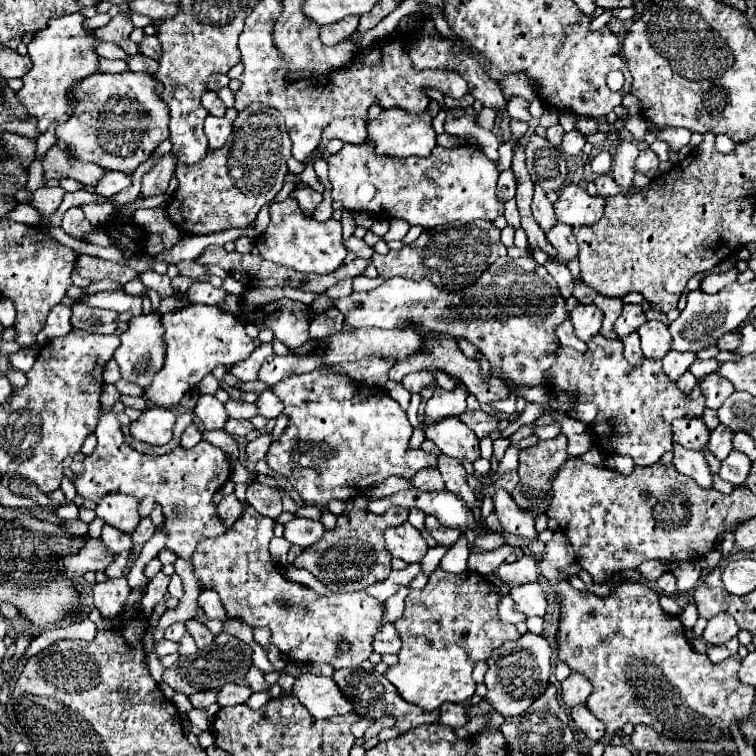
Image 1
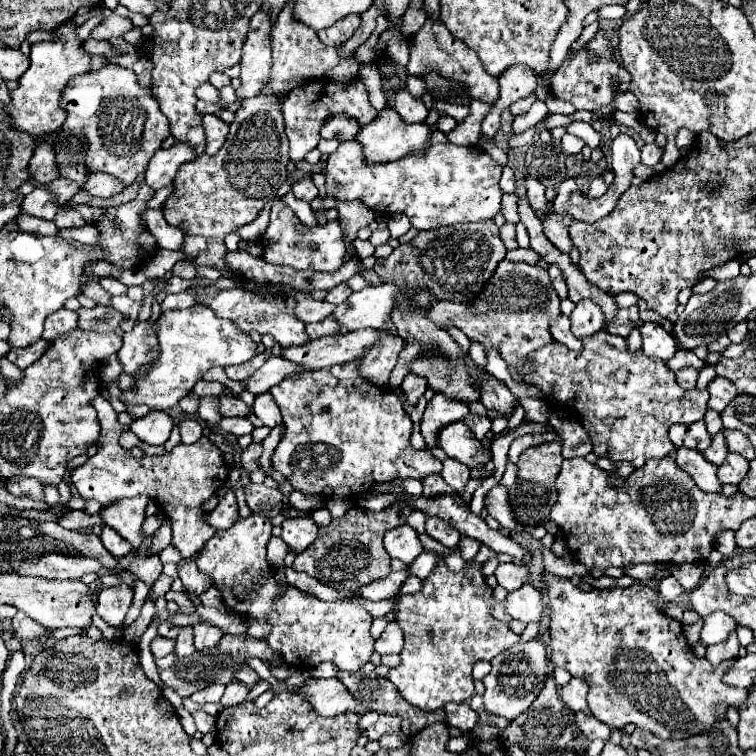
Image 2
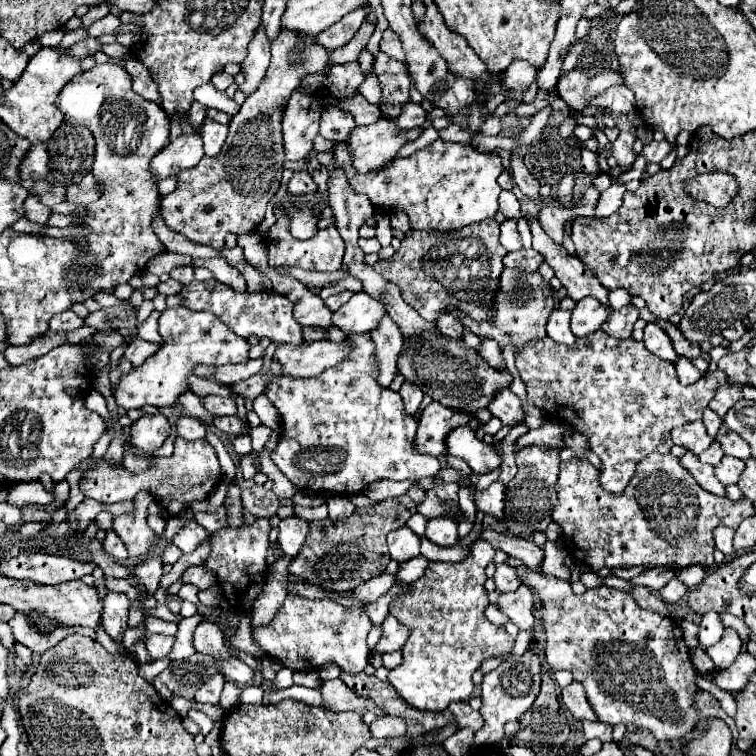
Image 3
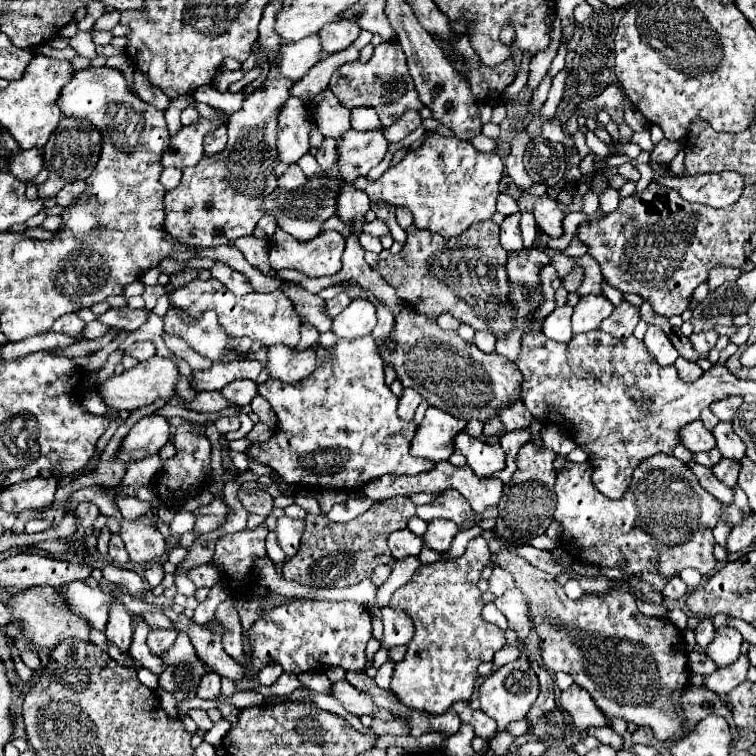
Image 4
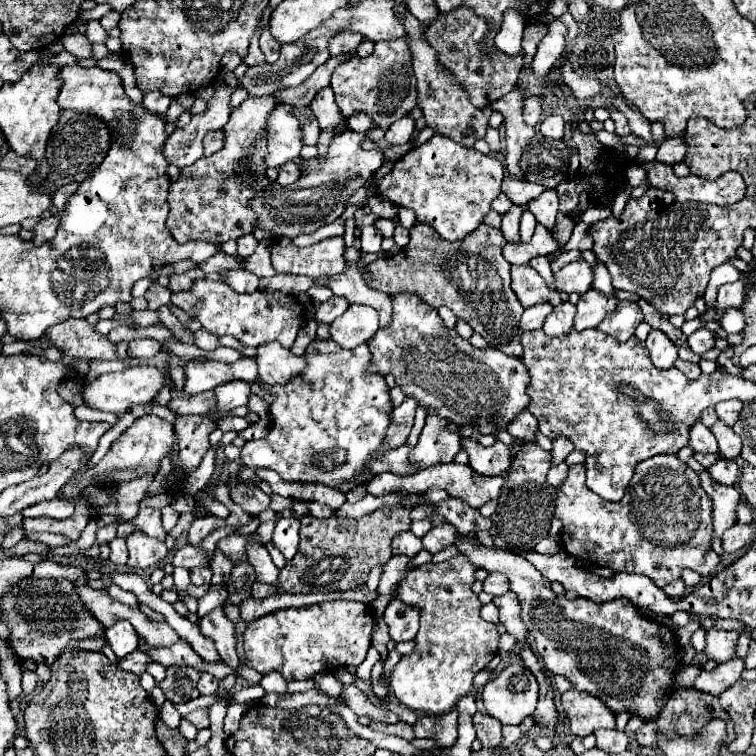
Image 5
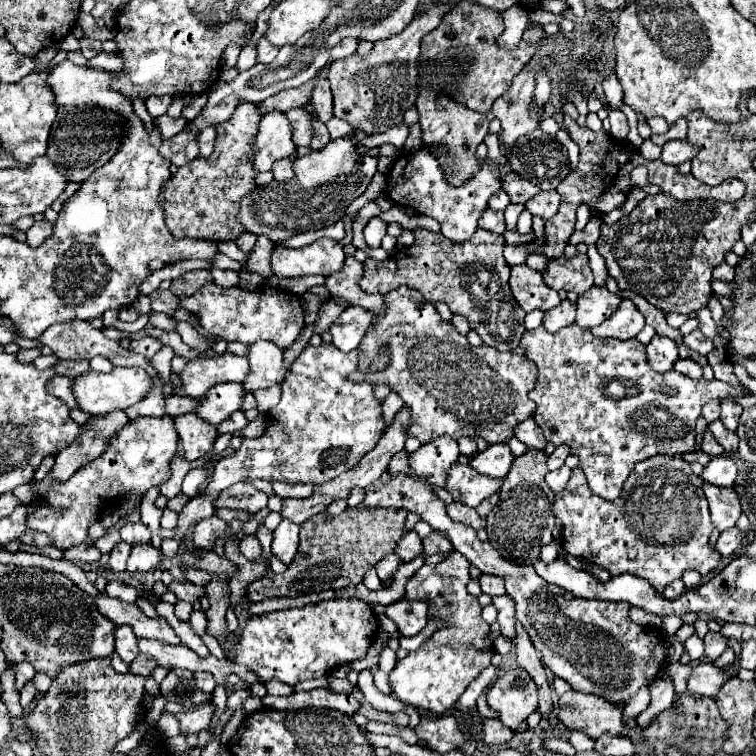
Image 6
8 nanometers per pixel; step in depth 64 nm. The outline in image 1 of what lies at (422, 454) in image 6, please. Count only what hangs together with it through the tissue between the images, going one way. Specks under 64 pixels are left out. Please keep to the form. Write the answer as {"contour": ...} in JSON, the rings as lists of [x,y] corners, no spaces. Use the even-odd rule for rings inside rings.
{"contour":[[[466,386],[456,388],[456,392],[448,392],[442,388],[434,388],[434,396],[426,402],[426,424],[440,422],[450,416],[460,416],[466,412]]]}

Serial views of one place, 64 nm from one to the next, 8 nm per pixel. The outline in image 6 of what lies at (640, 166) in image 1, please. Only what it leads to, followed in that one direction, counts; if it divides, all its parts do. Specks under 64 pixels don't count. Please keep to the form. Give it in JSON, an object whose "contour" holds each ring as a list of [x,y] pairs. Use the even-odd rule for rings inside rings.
{"contour":[[[670,140],[664,144],[660,158],[664,158],[668,164],[678,166],[686,160],[692,160],[696,154],[698,154],[698,146],[690,144],[688,140]]]}

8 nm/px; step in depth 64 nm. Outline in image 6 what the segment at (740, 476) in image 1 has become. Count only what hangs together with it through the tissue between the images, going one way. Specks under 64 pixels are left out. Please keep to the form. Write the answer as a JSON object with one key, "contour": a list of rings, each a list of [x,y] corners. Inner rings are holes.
{"contour":[[[728,456],[712,458],[704,466],[700,478],[702,478],[702,482],[718,486],[718,488],[732,488],[734,482],[736,482],[736,478],[738,478],[738,468],[736,468],[734,460],[728,458]]]}

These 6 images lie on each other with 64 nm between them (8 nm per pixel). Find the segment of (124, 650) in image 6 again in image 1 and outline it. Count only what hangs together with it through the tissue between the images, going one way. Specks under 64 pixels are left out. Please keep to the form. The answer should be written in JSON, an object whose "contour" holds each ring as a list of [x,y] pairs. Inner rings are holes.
{"contour":[[[114,578],[106,582],[98,582],[94,586],[94,606],[108,620],[114,620],[124,614],[124,602],[130,594],[130,586],[126,578]]]}

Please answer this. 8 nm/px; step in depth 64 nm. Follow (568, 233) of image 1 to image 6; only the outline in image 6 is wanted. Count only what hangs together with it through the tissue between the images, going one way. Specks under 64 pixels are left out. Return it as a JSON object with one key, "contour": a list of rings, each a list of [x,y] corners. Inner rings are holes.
{"contour":[[[556,190],[552,192],[538,192],[534,198],[530,198],[526,202],[526,208],[534,214],[534,216],[540,216],[544,220],[550,220],[554,214],[556,214],[556,208],[558,208],[558,196],[556,196]]]}

